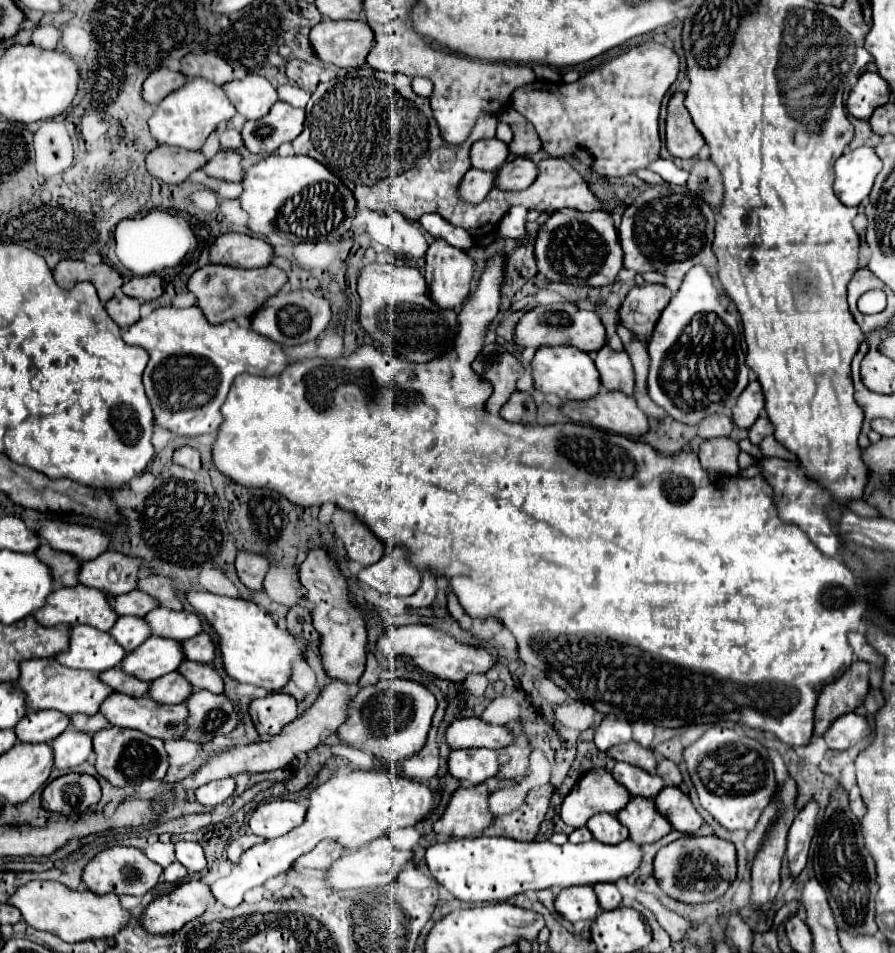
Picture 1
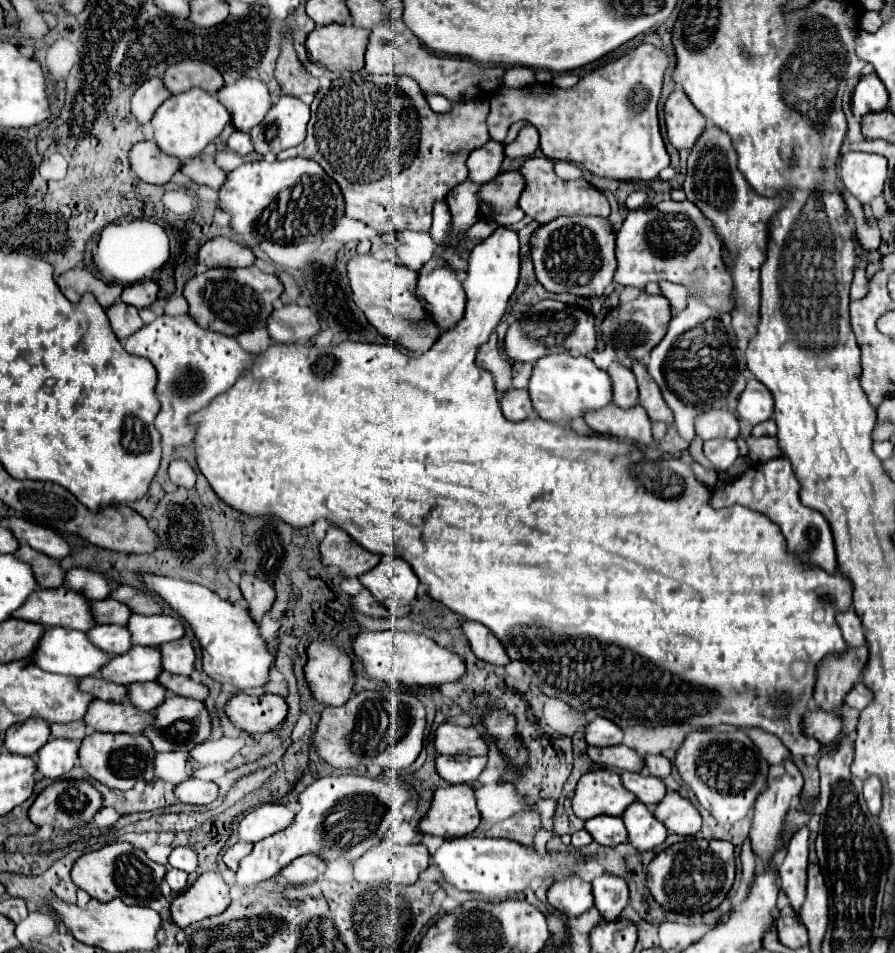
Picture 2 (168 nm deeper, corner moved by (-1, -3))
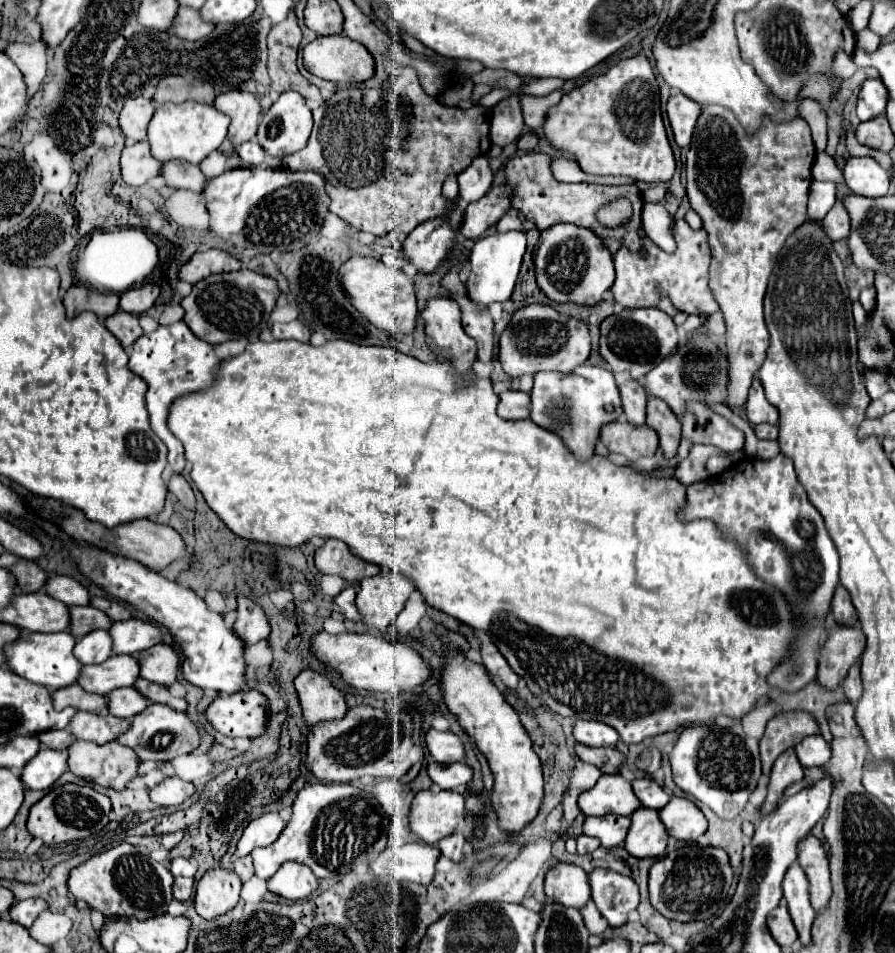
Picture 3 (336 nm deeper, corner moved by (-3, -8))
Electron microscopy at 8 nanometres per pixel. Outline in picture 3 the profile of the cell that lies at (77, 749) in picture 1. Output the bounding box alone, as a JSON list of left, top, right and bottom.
[21,749,67,789]

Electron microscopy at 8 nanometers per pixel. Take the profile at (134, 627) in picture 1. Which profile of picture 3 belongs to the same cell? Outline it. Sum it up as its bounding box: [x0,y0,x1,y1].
[73,629,113,665]

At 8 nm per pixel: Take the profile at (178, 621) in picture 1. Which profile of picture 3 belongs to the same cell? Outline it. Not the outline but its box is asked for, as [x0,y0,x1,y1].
[109,619,161,655]

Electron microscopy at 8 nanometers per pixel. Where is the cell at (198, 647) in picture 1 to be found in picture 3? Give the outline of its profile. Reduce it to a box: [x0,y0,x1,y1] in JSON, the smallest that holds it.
[139,645,179,685]

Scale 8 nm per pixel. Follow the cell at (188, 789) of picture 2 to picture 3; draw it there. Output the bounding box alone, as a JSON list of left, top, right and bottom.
[149,777,195,805]

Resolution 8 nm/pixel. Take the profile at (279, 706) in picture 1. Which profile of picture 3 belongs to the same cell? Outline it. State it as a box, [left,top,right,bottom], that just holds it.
[205,689,269,737]

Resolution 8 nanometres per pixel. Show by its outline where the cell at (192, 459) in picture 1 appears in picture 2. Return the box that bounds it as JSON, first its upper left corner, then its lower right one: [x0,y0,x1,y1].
[169,458,197,488]

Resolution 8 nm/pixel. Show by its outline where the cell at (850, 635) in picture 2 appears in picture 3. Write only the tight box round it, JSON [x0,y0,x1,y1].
[831,585,857,625]

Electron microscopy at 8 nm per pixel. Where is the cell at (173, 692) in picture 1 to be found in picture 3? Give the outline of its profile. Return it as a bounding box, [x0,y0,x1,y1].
[105,687,149,719]

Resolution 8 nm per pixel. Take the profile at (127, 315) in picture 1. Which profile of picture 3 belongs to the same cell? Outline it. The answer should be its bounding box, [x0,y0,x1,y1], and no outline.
[105,311,143,351]

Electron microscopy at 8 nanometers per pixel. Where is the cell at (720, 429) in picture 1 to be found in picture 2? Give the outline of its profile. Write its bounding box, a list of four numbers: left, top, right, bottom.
[695,410,739,440]

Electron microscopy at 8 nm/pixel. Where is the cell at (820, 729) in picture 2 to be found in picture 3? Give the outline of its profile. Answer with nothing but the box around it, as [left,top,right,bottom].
[759,713,819,775]

